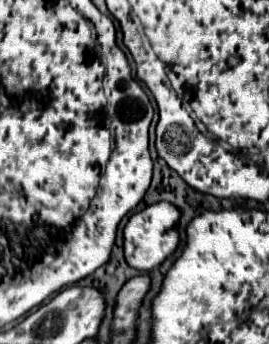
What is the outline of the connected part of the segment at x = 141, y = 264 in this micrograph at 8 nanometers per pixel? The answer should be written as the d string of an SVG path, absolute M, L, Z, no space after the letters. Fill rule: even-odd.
M156 202L136 212L124 228L126 262L136 270L152 270L160 266L180 244L180 232L178 232L180 216L182 212L172 202Z

